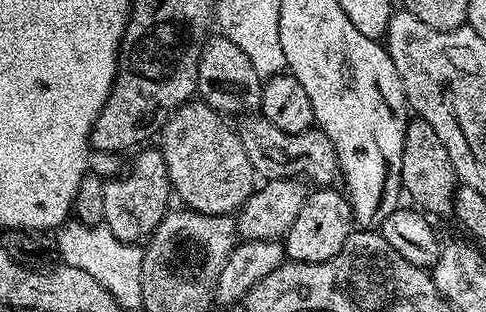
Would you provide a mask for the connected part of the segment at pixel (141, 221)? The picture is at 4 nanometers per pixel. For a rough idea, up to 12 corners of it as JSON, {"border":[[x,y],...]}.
{"border":[[141,149],[103,189],[103,226],[149,239],[171,207],[160,149]]}

